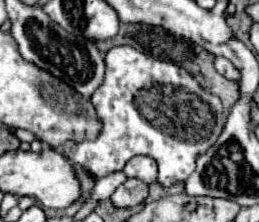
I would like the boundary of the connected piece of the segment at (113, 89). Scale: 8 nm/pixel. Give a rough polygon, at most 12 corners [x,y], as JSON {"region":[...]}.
{"region":[[133,46],[105,54],[95,176],[143,154],[185,182],[223,130],[221,100]]}

